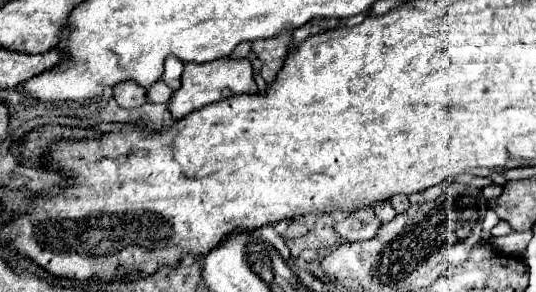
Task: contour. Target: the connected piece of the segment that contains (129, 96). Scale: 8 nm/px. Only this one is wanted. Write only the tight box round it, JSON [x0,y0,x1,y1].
[113,80,147,108]

